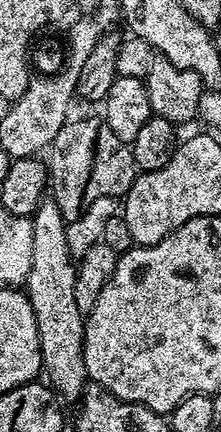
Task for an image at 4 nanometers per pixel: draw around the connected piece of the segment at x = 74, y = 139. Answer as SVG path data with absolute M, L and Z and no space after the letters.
M69 119L58 130L54 142L50 145L52 157L47 157L48 174L50 177L50 199L58 206L65 222L76 220L84 213L88 205L96 199L90 196L90 180L96 168L96 154L98 154L98 138L104 124L103 119L75 120Z

